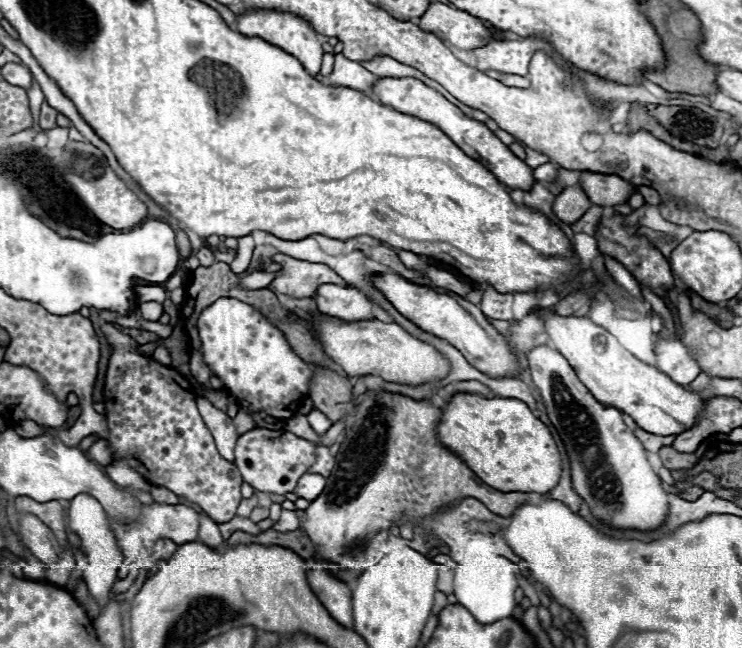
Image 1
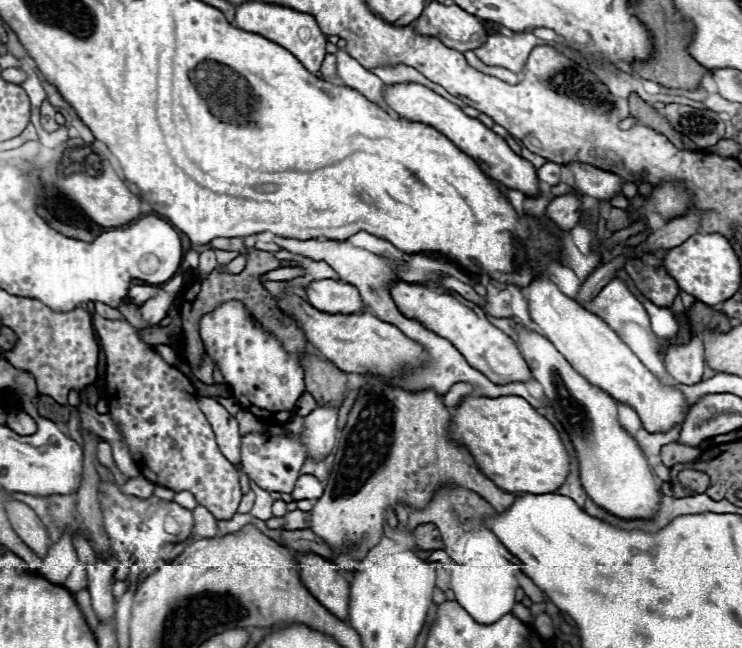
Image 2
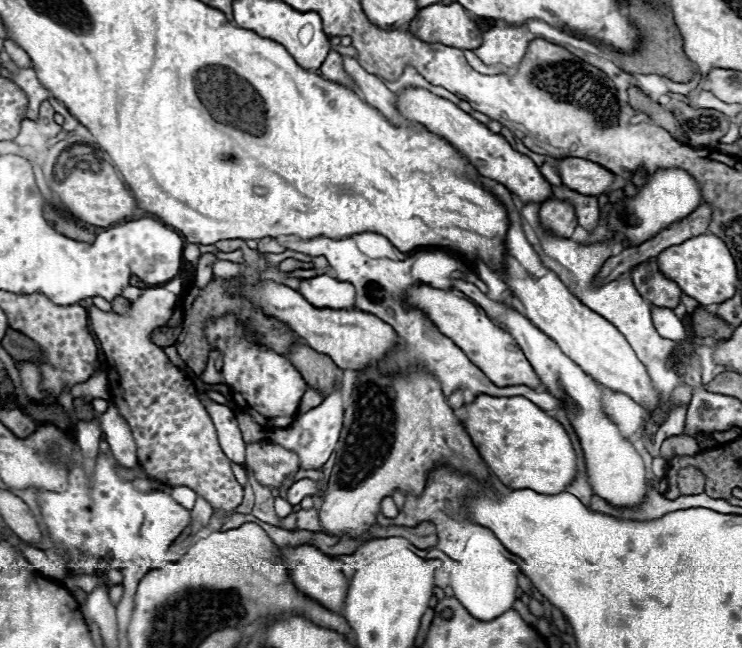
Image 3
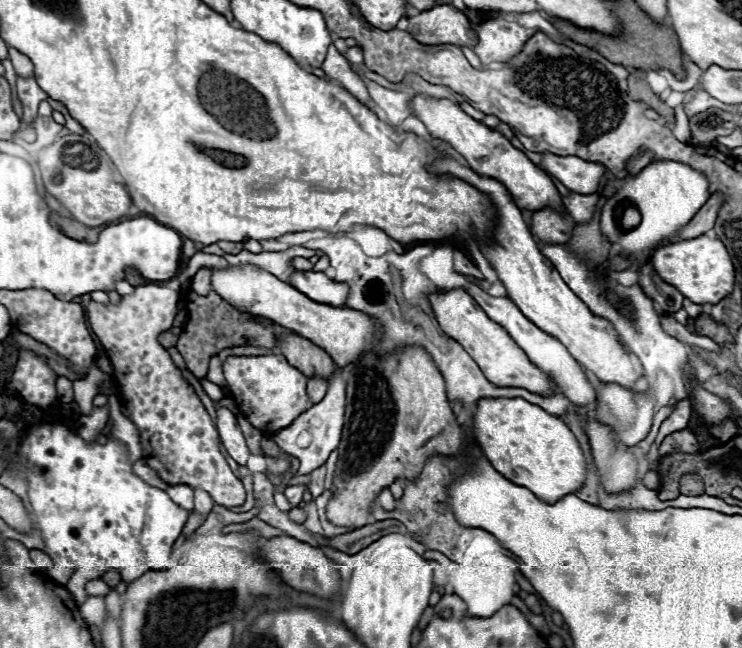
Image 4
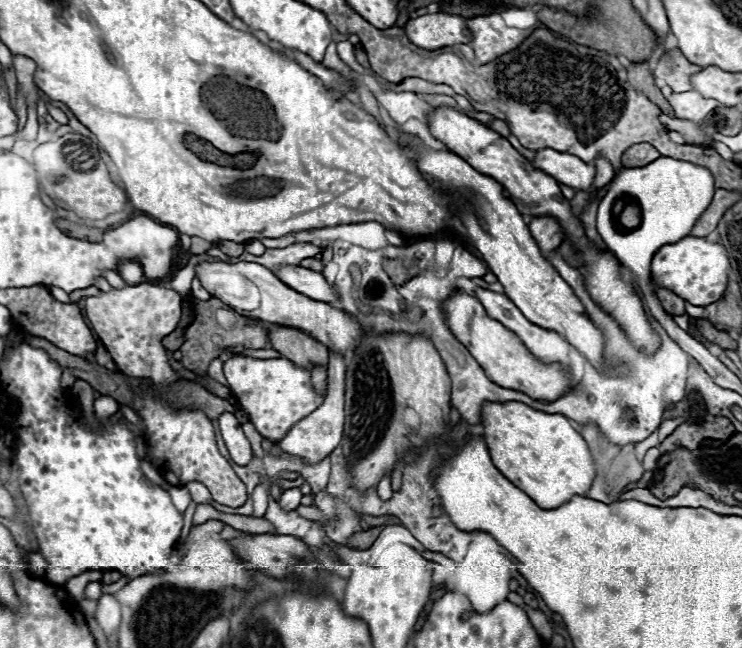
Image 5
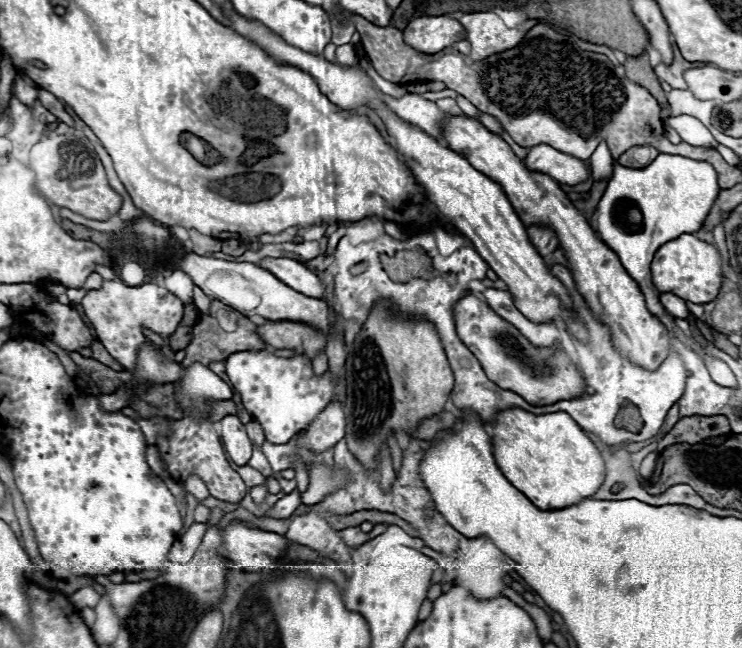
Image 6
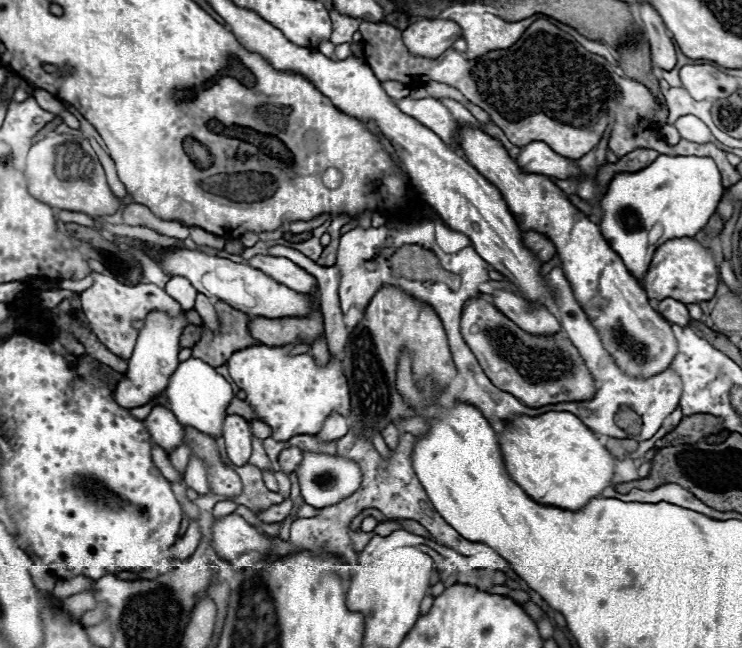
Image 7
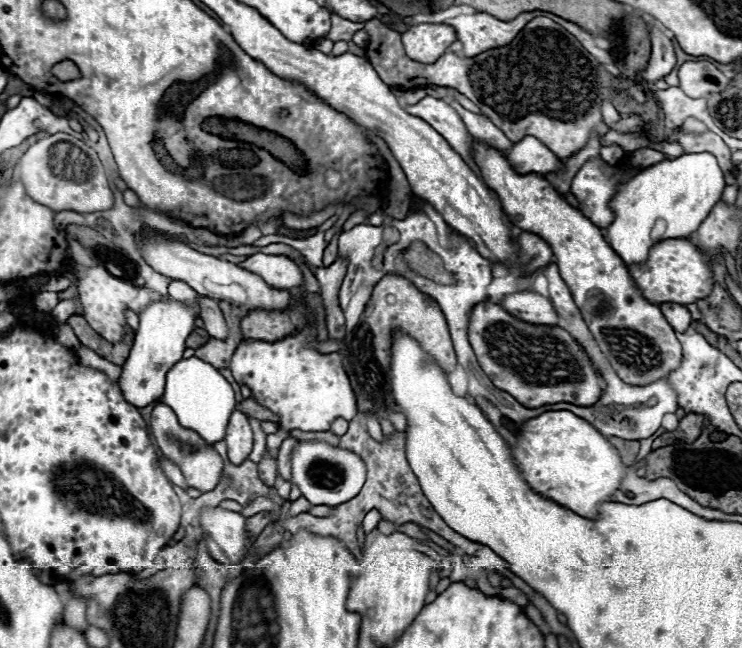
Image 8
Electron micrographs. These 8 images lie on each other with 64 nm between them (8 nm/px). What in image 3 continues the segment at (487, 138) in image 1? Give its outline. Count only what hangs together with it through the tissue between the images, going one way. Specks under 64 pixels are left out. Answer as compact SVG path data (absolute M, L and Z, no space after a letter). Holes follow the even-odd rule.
M404 88L402 92L396 92L396 108L406 120L414 120L424 124L430 132L438 134L440 138L446 138L458 152L462 152L472 166L482 174L488 176L500 184L504 184L510 192L518 194L522 202L546 202L552 198L552 186L544 180L538 166L524 154L516 152L502 134L494 134L488 130L482 122L460 110L456 104L452 104L446 98L440 98L432 94L426 88Z

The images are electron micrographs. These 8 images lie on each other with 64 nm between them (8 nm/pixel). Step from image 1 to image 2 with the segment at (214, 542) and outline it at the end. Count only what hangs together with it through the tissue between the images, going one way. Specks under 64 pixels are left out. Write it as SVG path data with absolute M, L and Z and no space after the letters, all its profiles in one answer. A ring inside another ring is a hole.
M204 506L194 508L194 536L198 538L218 538L220 536L214 516Z

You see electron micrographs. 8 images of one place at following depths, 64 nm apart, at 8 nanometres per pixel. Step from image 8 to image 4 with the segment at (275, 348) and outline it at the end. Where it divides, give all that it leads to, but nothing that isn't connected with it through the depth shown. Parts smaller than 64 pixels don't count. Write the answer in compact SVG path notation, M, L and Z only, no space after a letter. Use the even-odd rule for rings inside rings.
M228 356L224 362L224 376L242 412L248 414L250 422L264 434L274 434L290 426L298 414L306 412L312 406L306 396L308 378L290 366L284 356Z

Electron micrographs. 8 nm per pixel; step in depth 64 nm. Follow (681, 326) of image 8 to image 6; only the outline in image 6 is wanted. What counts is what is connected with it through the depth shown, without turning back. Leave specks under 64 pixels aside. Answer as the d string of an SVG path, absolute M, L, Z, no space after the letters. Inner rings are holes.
M664 292L664 294L660 294L660 302L662 302L662 306L666 308L666 312L672 314L674 318L688 318L686 302L684 302L682 298L678 298L676 294Z

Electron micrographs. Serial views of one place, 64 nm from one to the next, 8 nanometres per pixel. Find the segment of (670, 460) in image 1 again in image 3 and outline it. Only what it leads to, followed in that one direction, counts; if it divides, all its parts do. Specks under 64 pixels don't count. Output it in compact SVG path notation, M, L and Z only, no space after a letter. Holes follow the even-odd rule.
M672 436L662 444L662 458L672 460L674 456L694 456L698 454L698 444L690 436Z

